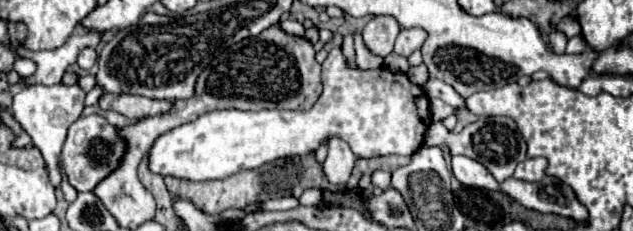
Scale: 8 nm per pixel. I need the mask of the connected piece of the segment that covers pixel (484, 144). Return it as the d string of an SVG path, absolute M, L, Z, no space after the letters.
M481 117L459 133L445 129L443 123L431 123L429 129L425 131L423 145L441 145L441 149L447 149L451 155L471 157L471 159L483 163L499 183L505 181L507 177L511 177L517 163L525 161L525 157L527 157L525 139L521 137L521 131L517 129L517 123L511 117Z

